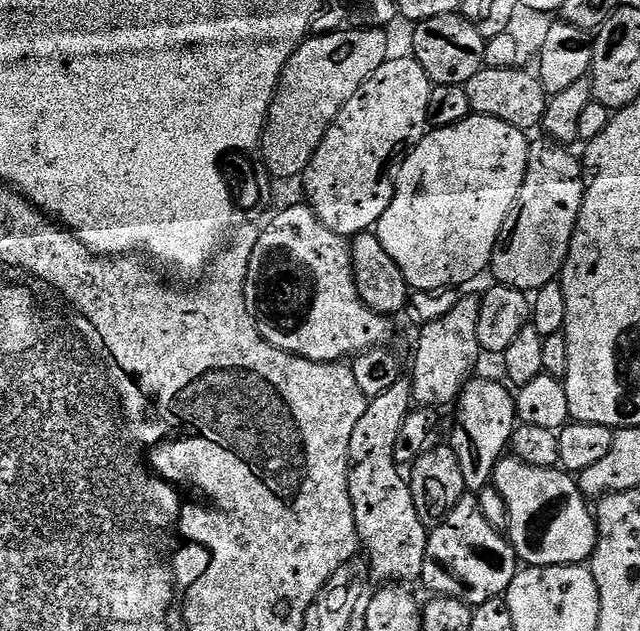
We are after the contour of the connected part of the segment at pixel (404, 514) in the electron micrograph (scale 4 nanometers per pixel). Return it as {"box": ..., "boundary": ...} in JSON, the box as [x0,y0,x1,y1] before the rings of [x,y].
{"box":[351,379,430,583],"boundary":[[[400,379],[385,394],[370,400],[363,419],[359,419],[359,424],[351,434],[351,507],[372,580],[381,581],[377,583],[401,583],[406,580],[404,577],[420,578],[429,542],[430,530],[415,511],[415,499],[409,490],[409,482],[395,459],[395,439],[399,439],[399,431],[403,431],[403,423],[414,405],[412,384]]]}

